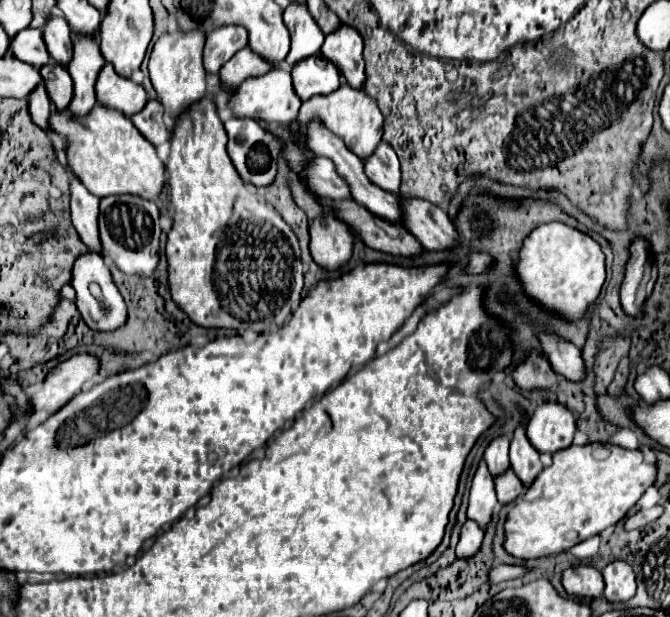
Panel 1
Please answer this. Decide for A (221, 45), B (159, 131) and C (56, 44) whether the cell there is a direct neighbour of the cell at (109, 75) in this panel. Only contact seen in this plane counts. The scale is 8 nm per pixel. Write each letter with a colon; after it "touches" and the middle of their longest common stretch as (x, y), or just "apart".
A: apart
B: touches (140, 110)
C: apart

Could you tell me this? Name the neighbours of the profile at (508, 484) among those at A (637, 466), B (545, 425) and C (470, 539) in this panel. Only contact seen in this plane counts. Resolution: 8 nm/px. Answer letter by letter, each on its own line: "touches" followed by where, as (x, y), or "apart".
A: touches (517, 497)
B: apart
C: apart

